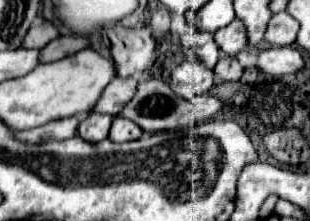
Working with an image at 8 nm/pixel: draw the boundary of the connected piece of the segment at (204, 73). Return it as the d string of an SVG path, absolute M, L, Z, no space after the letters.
M182 62L172 70L170 88L182 98L194 98L206 94L214 86L214 72L200 62Z

